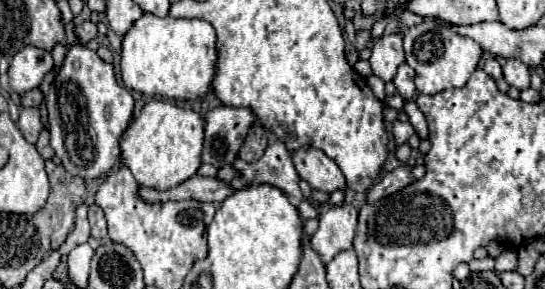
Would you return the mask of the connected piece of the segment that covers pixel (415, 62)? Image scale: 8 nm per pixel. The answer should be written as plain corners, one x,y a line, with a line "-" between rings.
424,19
424,23
410,27
404,33
406,63
416,71
416,93
436,95
444,89
464,87
480,61
480,45
470,37
460,37
438,19

